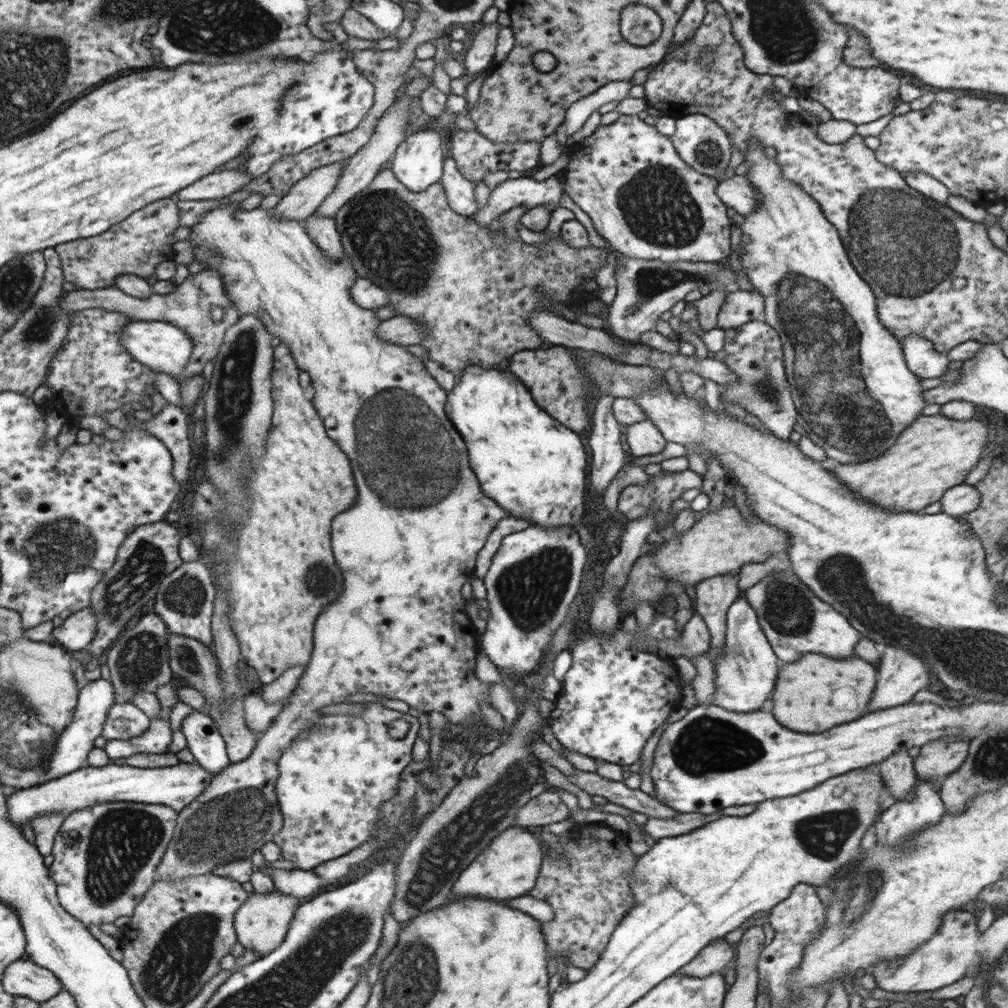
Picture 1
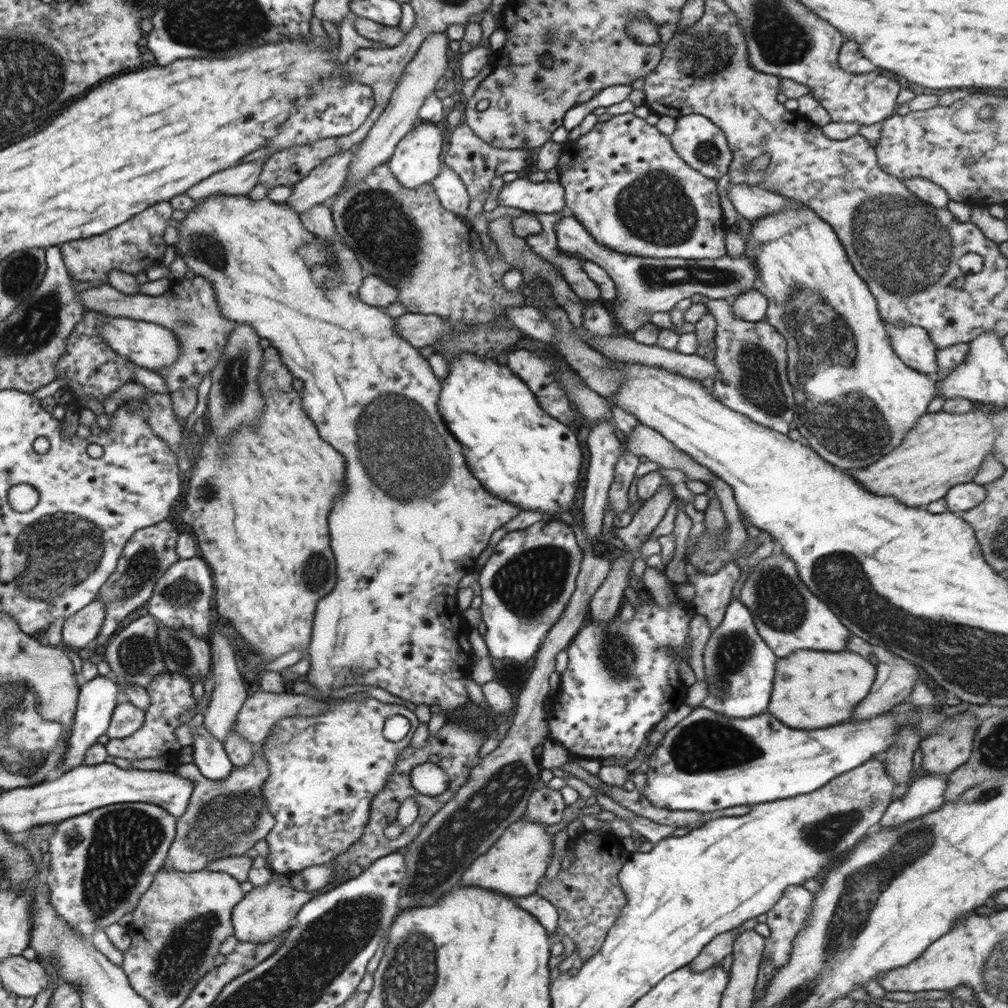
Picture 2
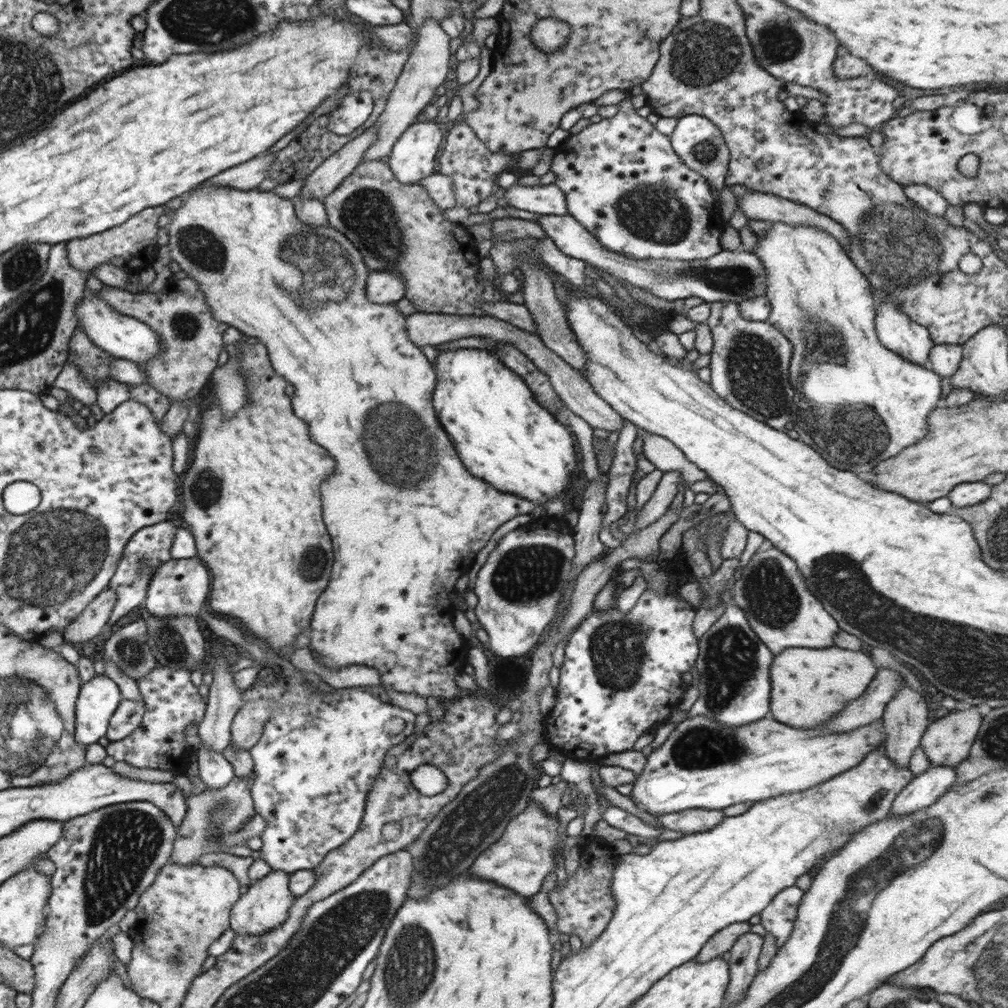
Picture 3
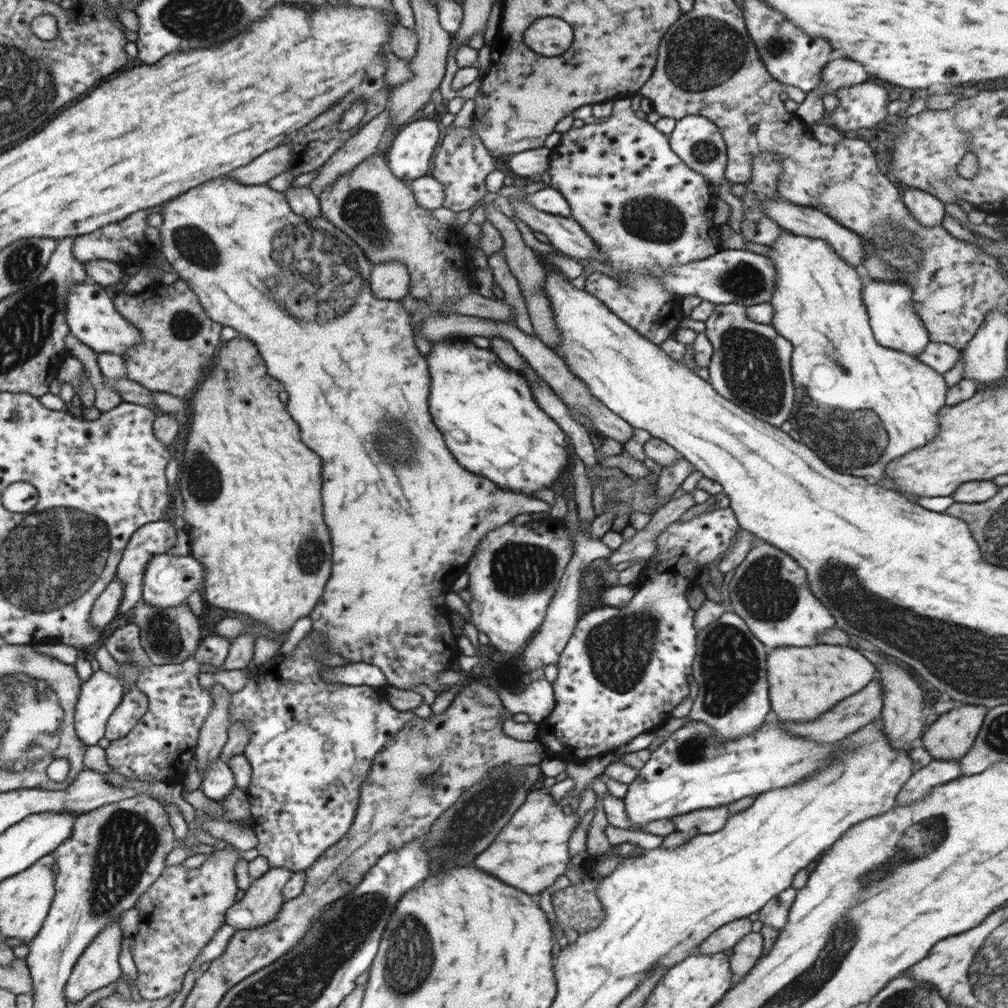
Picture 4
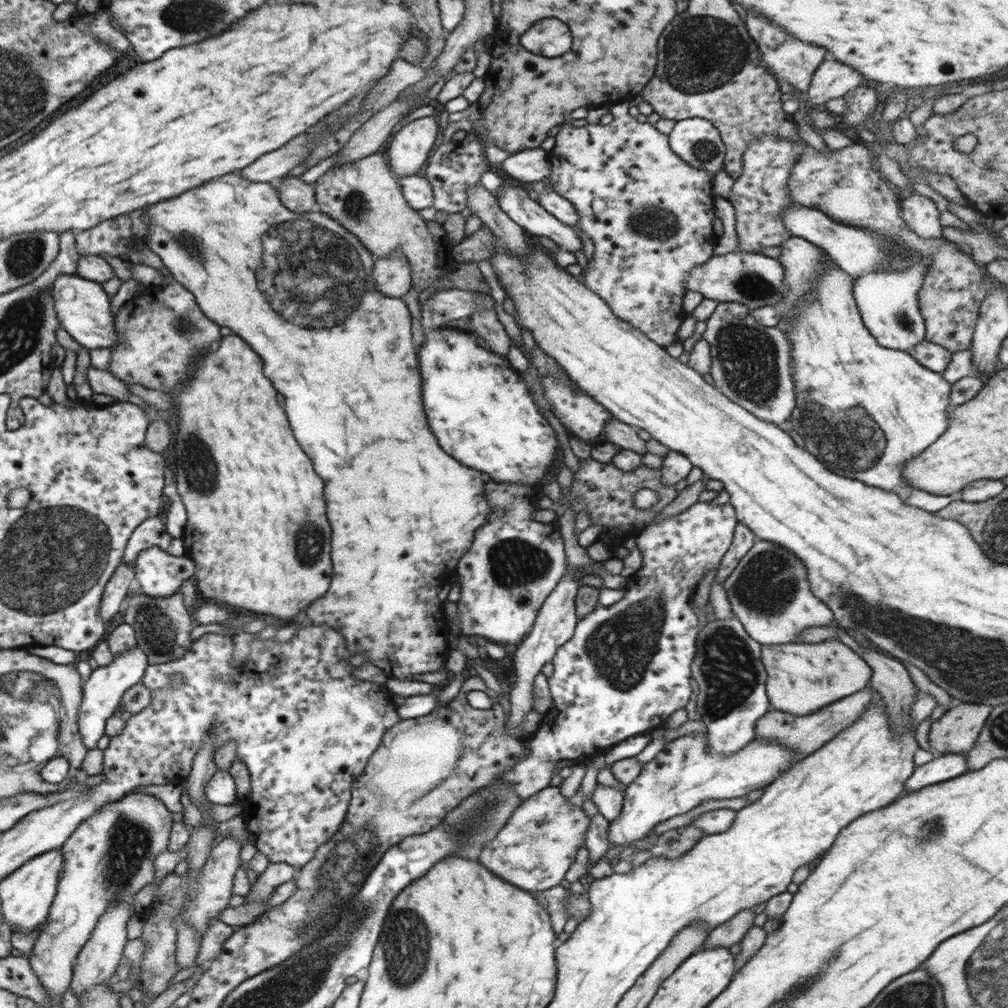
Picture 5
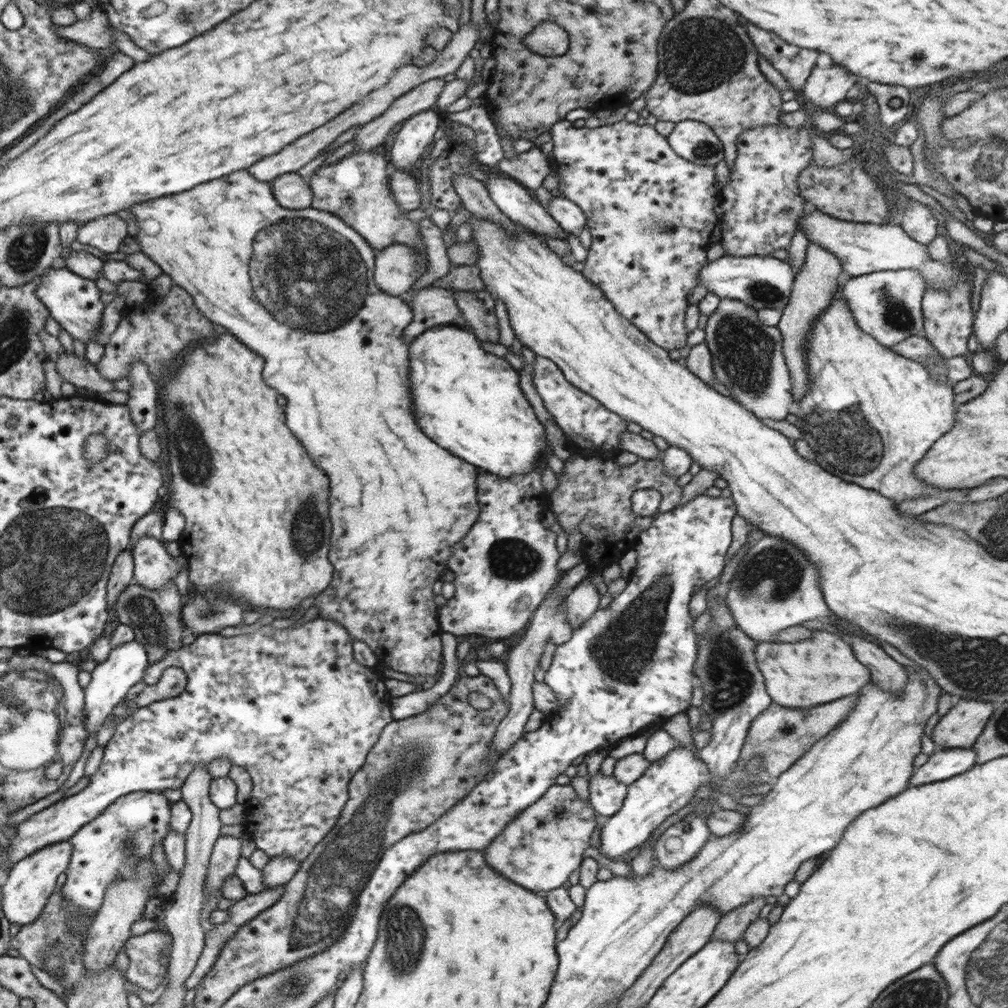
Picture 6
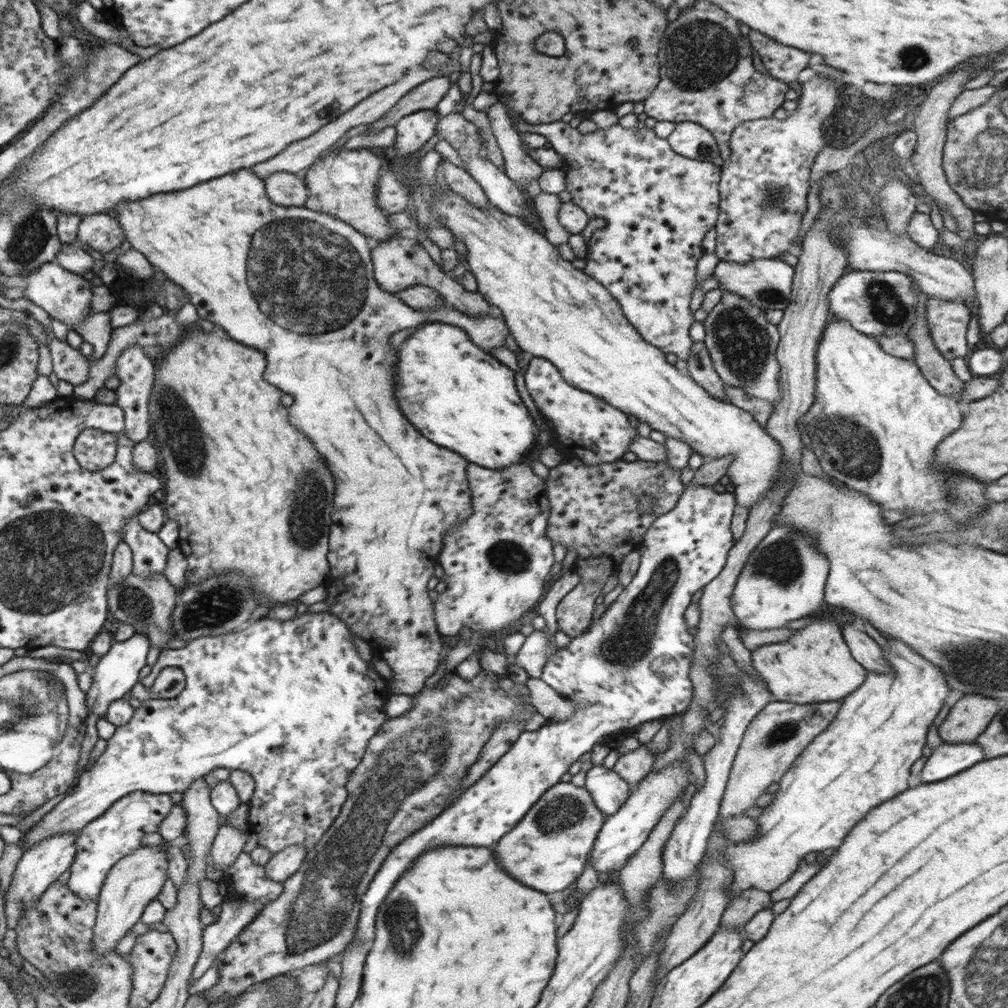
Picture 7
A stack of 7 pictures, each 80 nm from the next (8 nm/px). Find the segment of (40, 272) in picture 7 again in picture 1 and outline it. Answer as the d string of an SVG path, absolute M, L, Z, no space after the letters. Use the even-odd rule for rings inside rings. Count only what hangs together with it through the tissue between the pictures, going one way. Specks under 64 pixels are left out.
M161 320L130 321L128 326L121 330L119 342L136 361L156 373L166 373L172 377L184 370L184 365L192 356L192 345L194 345L181 328Z

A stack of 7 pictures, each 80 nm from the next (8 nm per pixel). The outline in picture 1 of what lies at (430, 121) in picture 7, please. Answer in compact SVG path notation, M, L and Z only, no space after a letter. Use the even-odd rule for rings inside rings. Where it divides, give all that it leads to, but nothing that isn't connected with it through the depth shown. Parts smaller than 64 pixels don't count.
M422 129L408 134L404 142L398 146L389 167L395 177L412 193L425 191L441 179L444 166L444 152L442 152L444 141L445 139L438 132Z

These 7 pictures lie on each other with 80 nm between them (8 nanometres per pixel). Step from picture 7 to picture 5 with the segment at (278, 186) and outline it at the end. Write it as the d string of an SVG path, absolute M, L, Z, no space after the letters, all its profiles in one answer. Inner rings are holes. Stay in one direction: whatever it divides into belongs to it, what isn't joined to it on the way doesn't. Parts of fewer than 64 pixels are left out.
M286 177L276 189L283 205L292 212L310 214L318 209L313 185L300 177Z

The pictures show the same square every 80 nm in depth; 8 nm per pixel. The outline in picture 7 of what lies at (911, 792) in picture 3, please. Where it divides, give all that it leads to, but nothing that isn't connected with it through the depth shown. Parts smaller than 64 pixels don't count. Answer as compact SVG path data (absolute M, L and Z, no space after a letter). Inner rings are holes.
M942 743L933 749L920 773L923 783L938 782L954 777L985 758L981 746L974 743Z

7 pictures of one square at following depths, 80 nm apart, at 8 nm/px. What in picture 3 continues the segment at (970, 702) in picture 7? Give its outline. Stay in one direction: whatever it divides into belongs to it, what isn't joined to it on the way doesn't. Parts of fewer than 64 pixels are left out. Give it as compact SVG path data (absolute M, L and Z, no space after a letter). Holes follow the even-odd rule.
M978 707L951 710L947 715L930 722L920 741L932 765L956 767L968 758L982 724Z

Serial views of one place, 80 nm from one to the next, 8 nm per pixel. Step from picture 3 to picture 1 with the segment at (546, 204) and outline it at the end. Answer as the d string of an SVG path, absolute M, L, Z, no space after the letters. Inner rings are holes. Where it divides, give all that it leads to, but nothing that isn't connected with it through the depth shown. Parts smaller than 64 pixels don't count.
M532 176L508 178L491 190L488 202L472 218L481 228L485 228L496 217L518 206L531 209L549 204L551 208L557 209L561 206L562 193L563 185L556 176L543 181L537 181Z

